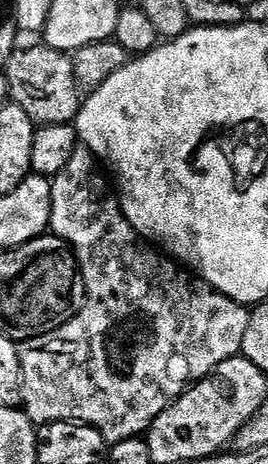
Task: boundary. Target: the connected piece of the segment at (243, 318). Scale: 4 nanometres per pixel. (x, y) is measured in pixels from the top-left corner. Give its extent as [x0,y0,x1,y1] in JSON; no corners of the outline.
[19,146,250,446]

